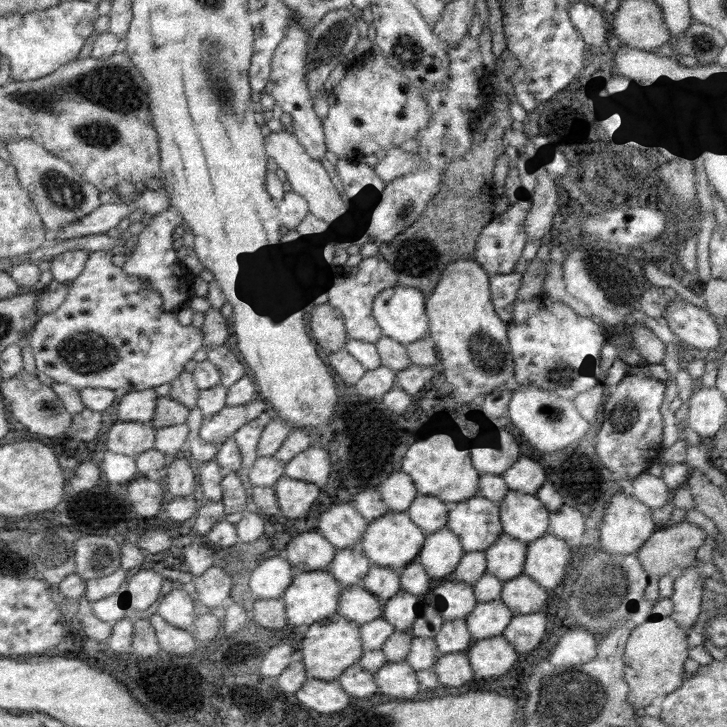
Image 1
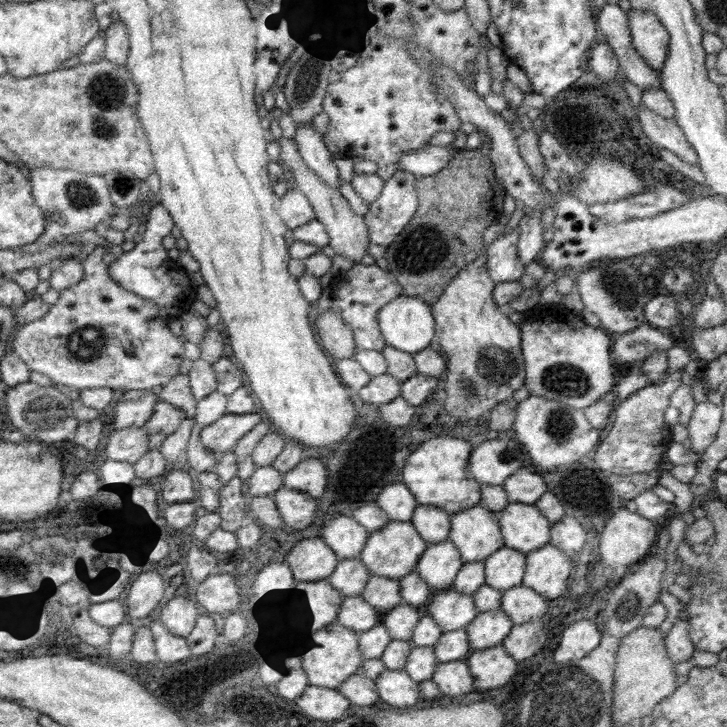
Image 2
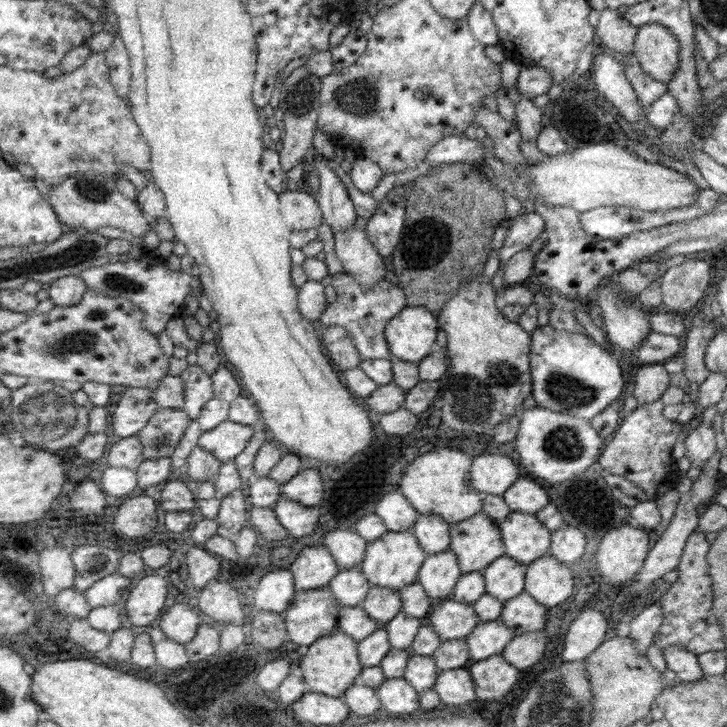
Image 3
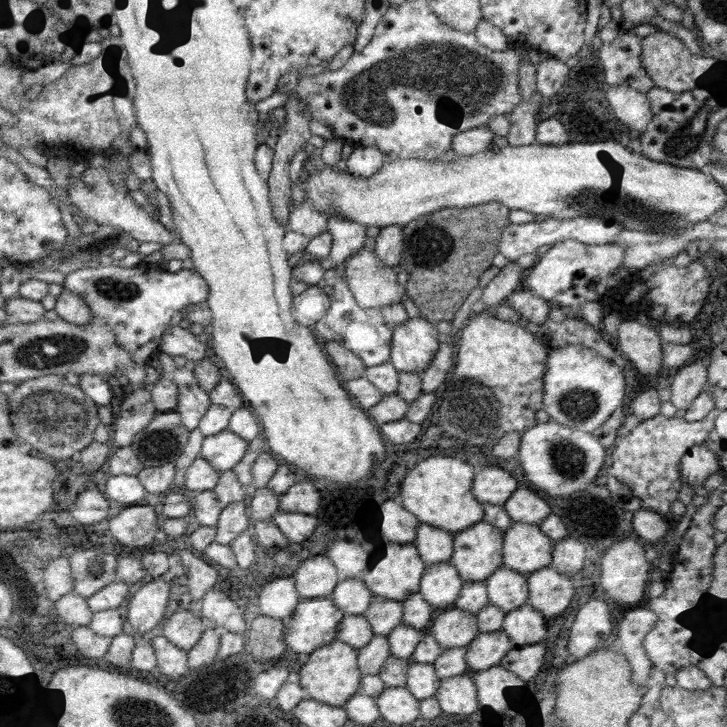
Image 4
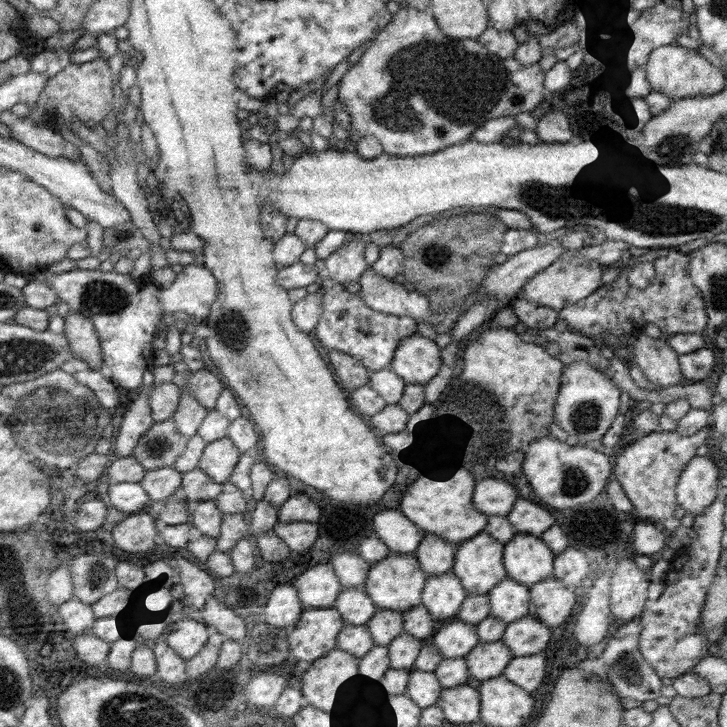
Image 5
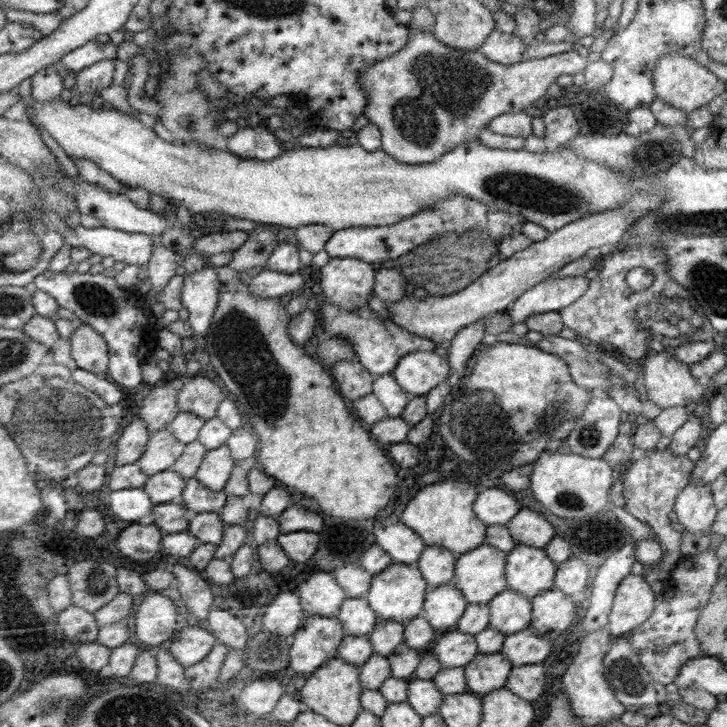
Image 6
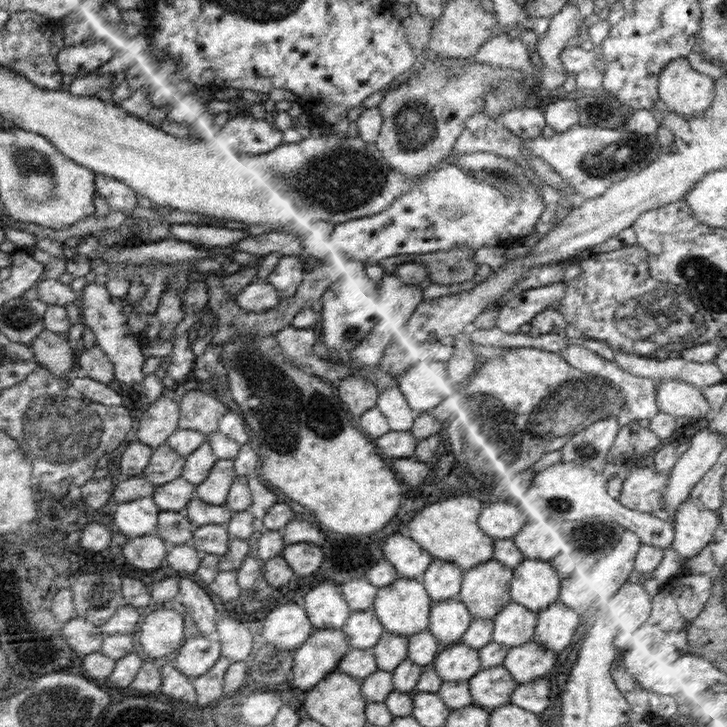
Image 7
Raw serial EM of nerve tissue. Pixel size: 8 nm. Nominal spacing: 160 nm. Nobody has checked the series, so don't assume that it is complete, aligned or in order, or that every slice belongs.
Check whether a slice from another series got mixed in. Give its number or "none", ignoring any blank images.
none

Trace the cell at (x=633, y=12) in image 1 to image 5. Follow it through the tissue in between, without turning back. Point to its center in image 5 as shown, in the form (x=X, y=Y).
(x=679, y=73)

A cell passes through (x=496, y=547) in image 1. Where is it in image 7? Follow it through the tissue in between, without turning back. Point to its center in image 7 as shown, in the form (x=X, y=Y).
(x=514, y=625)

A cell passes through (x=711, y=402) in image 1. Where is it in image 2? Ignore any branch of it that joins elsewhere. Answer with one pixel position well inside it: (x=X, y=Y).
(x=703, y=424)

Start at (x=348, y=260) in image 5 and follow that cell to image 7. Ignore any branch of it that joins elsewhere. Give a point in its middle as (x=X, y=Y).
(x=355, y=302)

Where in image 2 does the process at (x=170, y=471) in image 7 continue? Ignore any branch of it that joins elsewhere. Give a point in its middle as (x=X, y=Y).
(x=166, y=418)

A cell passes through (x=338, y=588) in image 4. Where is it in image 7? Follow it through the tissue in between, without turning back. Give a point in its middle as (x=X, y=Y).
(x=363, y=630)

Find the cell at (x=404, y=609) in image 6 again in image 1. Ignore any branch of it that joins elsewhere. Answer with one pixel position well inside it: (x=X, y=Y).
(x=392, y=541)

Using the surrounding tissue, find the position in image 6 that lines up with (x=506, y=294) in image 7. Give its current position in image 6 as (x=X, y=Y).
(x=510, y=298)

